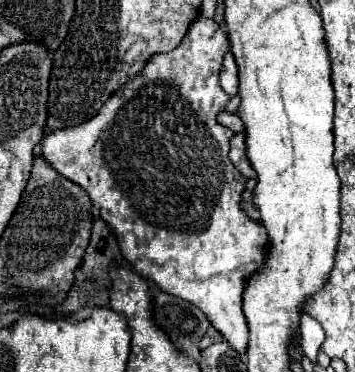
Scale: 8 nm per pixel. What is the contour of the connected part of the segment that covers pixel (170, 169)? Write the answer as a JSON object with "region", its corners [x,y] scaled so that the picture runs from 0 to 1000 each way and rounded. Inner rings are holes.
{"region":[[[558,46],[524,99],[513,105],[513,116],[473,137],[473,142],[451,142],[451,148],[434,148],[417,175],[383,202],[372,207],[349,234],[338,234],[338,245],[327,245],[327,255],[315,255],[293,288],[282,293],[282,304],[220,336],[220,341],[192,341],[192,347],[169,347],[169,352],[146,352],[141,363],[124,363],[118,368],[118,384],[107,390],[107,411],[135,433],[135,444],[146,444],[146,454],[158,454],[175,476],[197,481],[203,492],[225,497],[231,508],[248,513],[254,535],[265,551],[282,551],[282,578],[287,589],[321,616],[327,626],[327,642],[338,653],[338,675],[344,675],[344,691],[377,718],[383,734],[394,734],[400,745],[411,750],[428,750],[462,788],[473,793],[490,793],[490,798],[507,798],[530,815],[541,815],[546,825],[558,825],[563,836],[575,836],[575,847],[586,852],[592,874],[625,895],[625,906],[648,922],[648,933],[687,954],[693,949],[693,933],[699,933],[699,874],[693,874],[693,852],[687,852],[687,836],[682,836],[682,788],[693,777],[693,761],[704,750],[710,734],[721,734],[721,723],[732,723],[749,702],[749,675],[755,675],[755,626],[744,621],[744,610],[732,610],[727,594],[704,589],[676,546],[682,546],[682,513],[693,503],[693,476],[665,460],[665,449],[654,444],[648,422],[642,422],[642,379],[654,374],[659,352],[648,352],[642,341],[608,331],[608,309],[620,298],[637,293],[642,272],[648,272],[648,255],[620,234],[620,218],[614,218],[614,202],[620,202],[620,185],[625,185],[625,159],[631,159],[631,142],[648,132],[642,121],[642,94],[637,83],[603,62],[603,51],[580,51],[580,46]]]}

